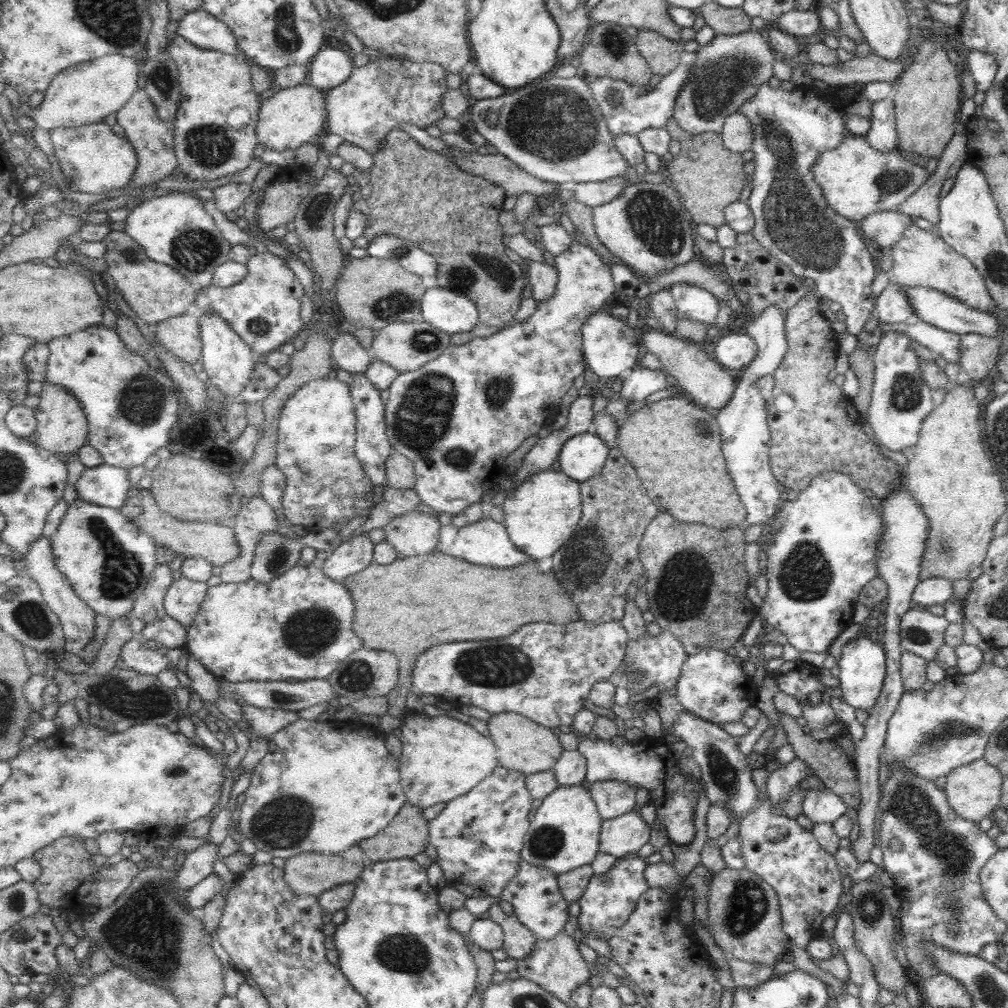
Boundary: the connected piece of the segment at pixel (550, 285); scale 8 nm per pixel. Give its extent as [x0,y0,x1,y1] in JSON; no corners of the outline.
[525,261,560,303]

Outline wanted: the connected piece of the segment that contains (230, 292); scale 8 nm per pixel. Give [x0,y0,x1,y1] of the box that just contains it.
[197,251,306,359]

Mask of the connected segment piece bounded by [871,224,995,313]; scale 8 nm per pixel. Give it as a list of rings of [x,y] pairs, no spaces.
[[[909,224],[903,236],[889,249],[892,258],[891,268],[888,271],[879,270],[879,274],[874,276],[871,286],[873,295],[877,296],[889,284],[921,286],[956,298],[959,302],[981,312],[993,312],[995,303],[976,268],[961,254],[957,254],[951,246],[947,246],[937,233],[927,232],[915,224]]]

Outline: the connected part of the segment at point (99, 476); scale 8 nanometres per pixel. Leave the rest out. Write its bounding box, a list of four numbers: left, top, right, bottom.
[74,463,137,510]

